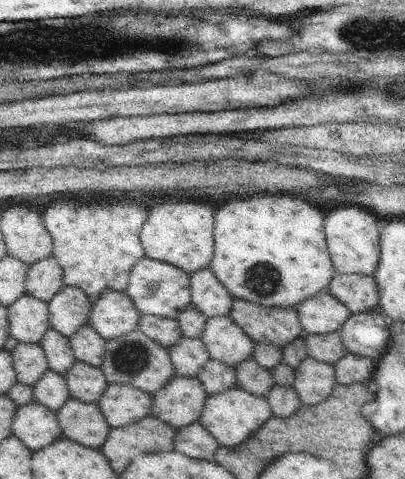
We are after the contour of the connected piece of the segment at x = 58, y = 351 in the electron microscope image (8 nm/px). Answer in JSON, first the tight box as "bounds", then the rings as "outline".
{"bounds":[39,326,77,377],"outline":[[[50,326],[39,344],[48,360],[48,370],[66,377],[77,361],[71,348],[70,338],[59,334],[55,328]]]}

